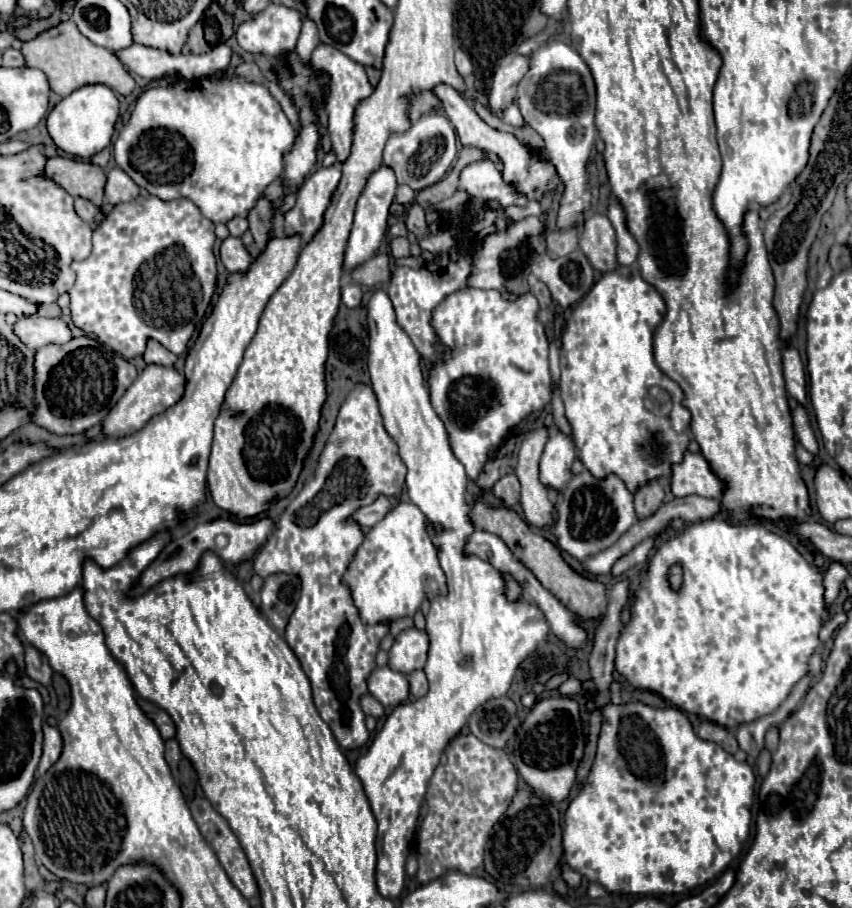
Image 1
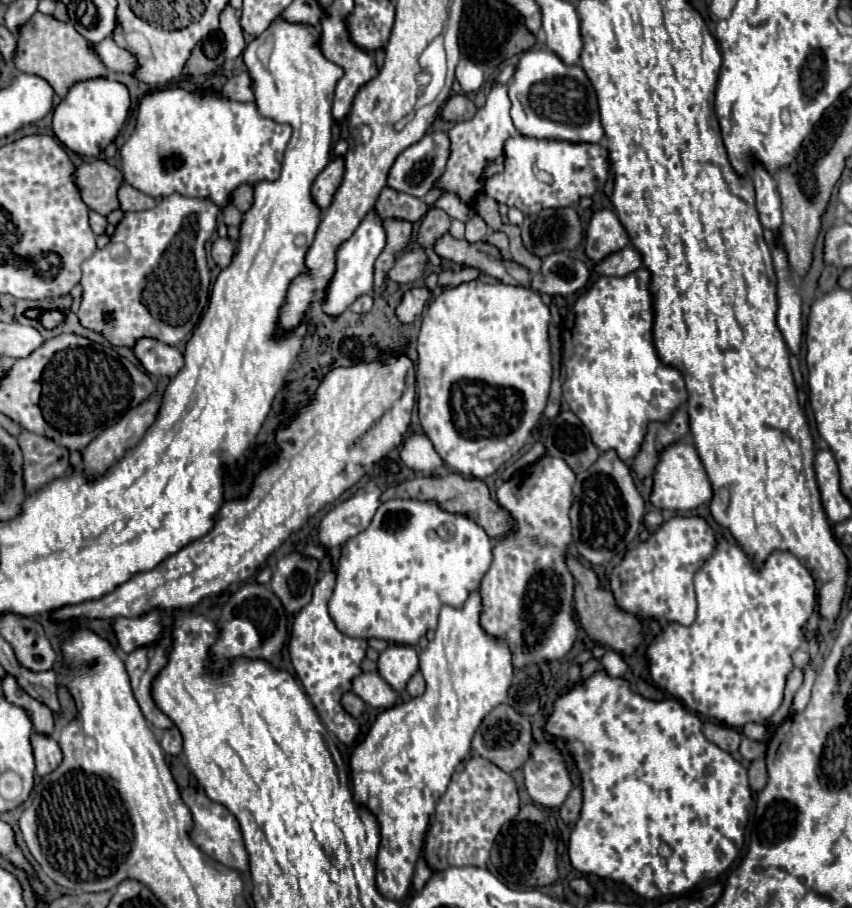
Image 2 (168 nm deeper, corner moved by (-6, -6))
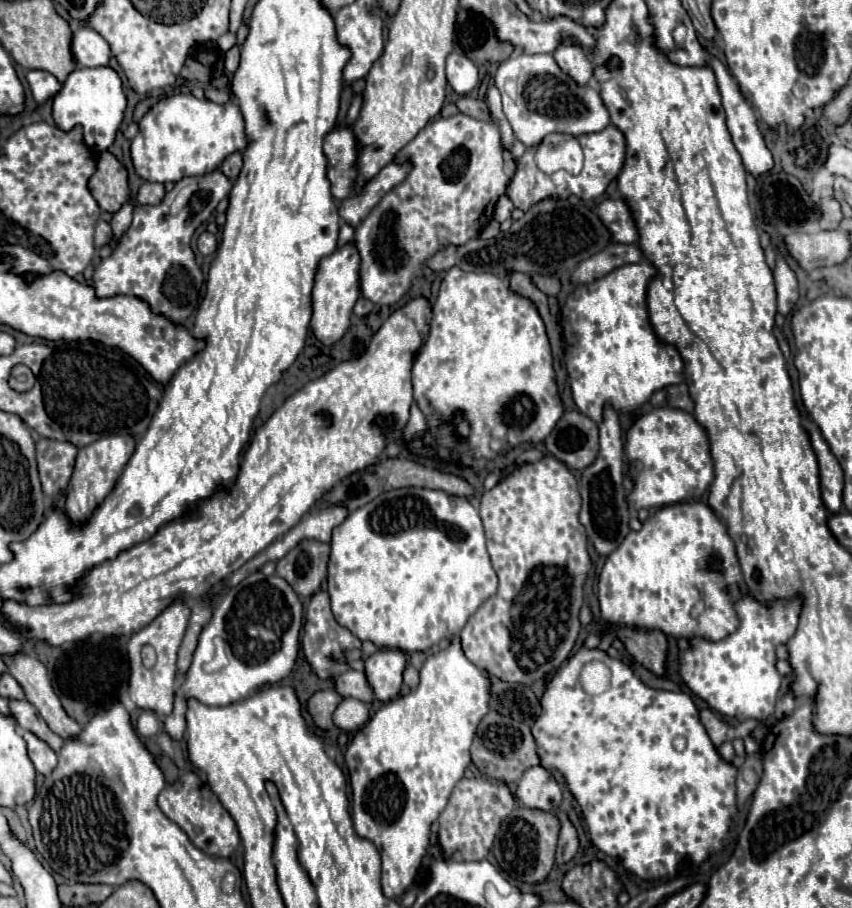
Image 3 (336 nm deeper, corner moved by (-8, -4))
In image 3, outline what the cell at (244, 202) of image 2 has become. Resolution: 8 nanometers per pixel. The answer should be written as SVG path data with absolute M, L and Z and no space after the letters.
M232 153L232 157L224 159L224 165L220 165L220 169L230 181L234 181L238 177L240 169L242 169L242 155L240 153Z

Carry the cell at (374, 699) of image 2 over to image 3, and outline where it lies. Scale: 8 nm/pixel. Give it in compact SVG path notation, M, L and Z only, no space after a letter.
M348 669L346 673L336 675L334 689L342 697L354 697L354 699L360 699L364 703L374 701L374 695L372 695L372 689L370 689L370 685L366 681L364 671L352 671L352 669Z

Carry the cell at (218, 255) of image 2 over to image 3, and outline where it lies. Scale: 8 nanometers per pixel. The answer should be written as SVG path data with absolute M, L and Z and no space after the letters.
M204 231L204 233L198 237L198 251L200 251L202 255L212 255L212 253L216 251L216 247L218 247L218 241L216 241L216 237L214 237L212 233Z

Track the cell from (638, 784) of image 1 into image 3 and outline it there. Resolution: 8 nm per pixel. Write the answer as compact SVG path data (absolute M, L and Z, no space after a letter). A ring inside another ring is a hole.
M580 647L552 677L540 705L542 713L532 725L540 765L548 771L556 769L566 779L570 793L580 805L594 847L620 859L622 867L640 879L672 877L686 859L692 865L700 865L722 847L732 817L736 817L736 767L718 755L690 695L652 689L628 665L612 659L606 651ZM592 659L612 669L612 687L594 697L584 693L578 683L580 669Z

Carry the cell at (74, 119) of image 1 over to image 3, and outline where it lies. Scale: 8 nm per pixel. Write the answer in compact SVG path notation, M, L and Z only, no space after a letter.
M104 65L104 67L76 67L64 81L60 93L54 97L54 121L62 131L70 131L74 125L82 125L84 129L84 143L92 151L106 151L116 137L120 121L126 109L126 95L122 91L122 81L118 73Z

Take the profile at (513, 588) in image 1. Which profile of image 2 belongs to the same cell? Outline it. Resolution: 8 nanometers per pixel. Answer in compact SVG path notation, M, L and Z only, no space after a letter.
M544 455L514 473L496 493L496 501L518 521L518 529L514 535L496 541L494 563L480 585L484 605L480 623L490 635L508 641L514 667L562 659L576 639L576 623L572 619L574 585L564 563L564 553L572 541L568 513L574 479L574 471L562 459Z

